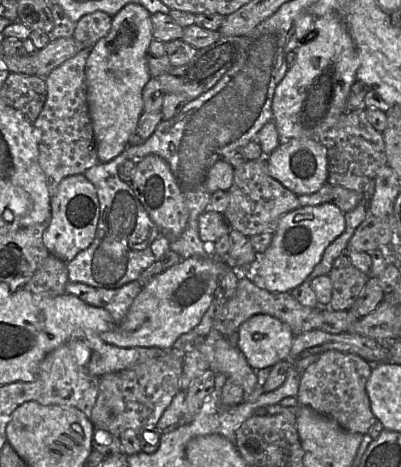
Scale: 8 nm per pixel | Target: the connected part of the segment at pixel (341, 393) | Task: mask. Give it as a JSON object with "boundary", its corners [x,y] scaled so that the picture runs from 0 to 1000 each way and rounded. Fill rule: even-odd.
{"boundary":[[[843,749],[800,756],[791,773],[748,803],[738,846],[746,867],[768,869],[786,882],[823,893],[865,925],[915,929],[940,901],[913,839],[913,820],[928,786],[930,779],[888,758]]]}

